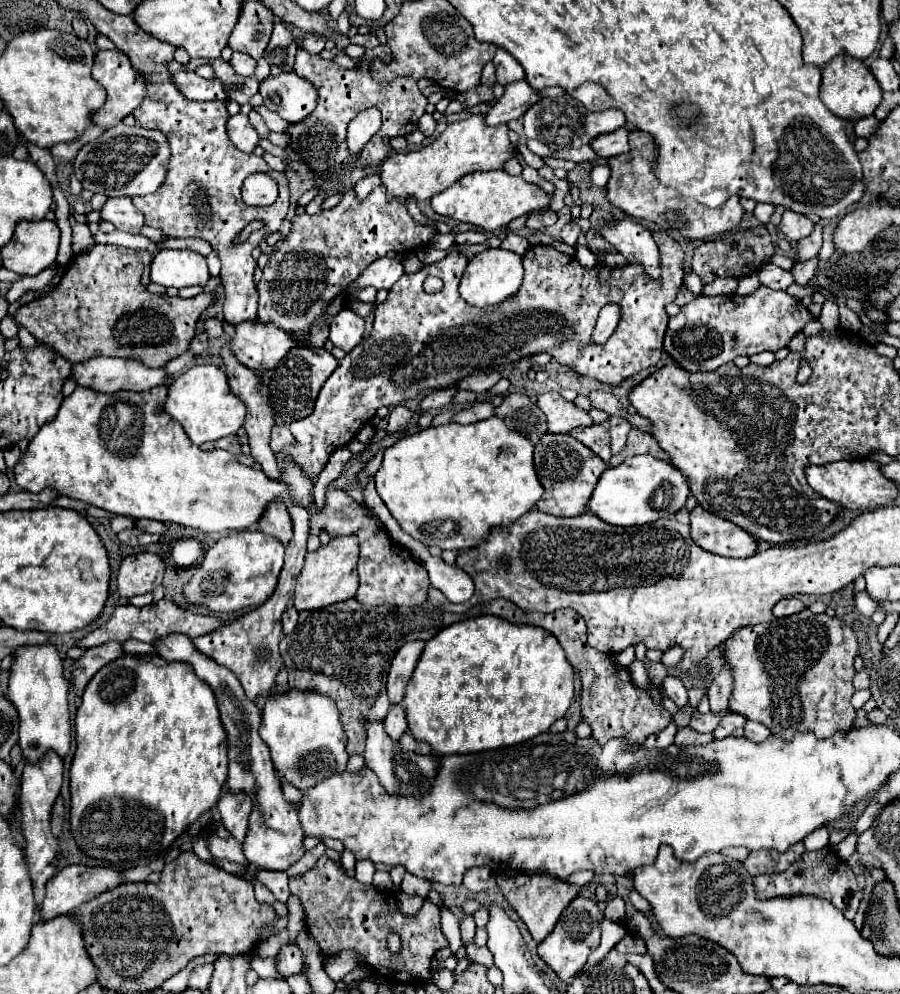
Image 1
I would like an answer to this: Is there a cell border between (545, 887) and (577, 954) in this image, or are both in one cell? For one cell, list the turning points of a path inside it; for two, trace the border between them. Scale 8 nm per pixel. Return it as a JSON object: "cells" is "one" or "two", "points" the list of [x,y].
{"cells":"two","points":[[538,945],[553,932],[563,910],[567,908],[571,900],[574,900],[579,895]]}

